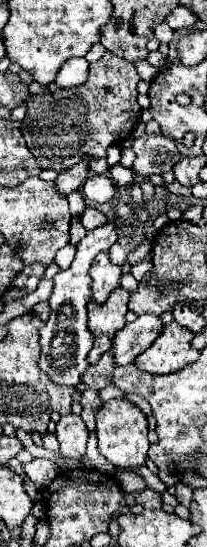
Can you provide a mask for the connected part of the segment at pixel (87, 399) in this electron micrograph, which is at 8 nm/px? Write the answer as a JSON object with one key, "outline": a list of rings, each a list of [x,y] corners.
{"outline":[[[83,390],[83,394],[81,394],[81,408],[83,408],[81,418],[87,424],[89,432],[95,430],[95,414],[101,406],[103,406],[103,400],[99,398],[99,394],[95,390]]]}

